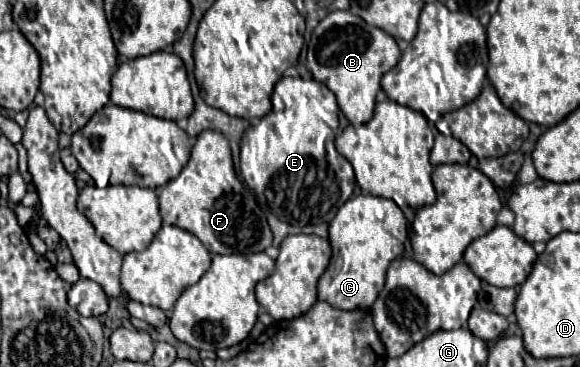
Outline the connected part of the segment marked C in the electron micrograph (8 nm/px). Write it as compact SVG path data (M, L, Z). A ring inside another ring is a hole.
M356 196L350 198L334 216L334 220L330 222L330 244L334 250L332 262L328 266L328 270L324 272L324 276L320 278L318 284L318 298L320 300L328 300L334 308L344 308L344 310L352 310L352 308L370 308L376 300L376 296L380 294L380 290L384 288L384 278L386 278L386 270L388 264L402 256L404 252L404 244L400 238L396 238L392 232L408 232L408 222L402 214L402 210L396 206L394 200L388 198L378 198L378 196Z

